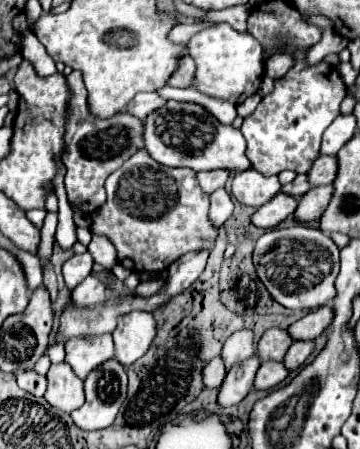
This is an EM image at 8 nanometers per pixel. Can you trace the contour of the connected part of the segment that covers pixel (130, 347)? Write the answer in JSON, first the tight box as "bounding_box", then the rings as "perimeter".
{"bounding_box":[114,312,156,366],"perimeter":[[[130,312],[118,320],[118,328],[114,332],[114,358],[124,366],[132,366],[146,352],[156,334],[154,316],[148,312]]]}

